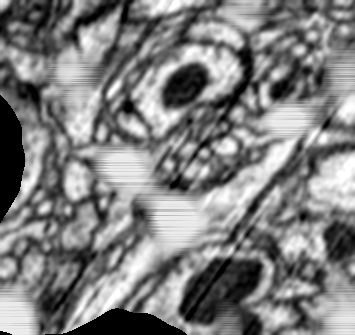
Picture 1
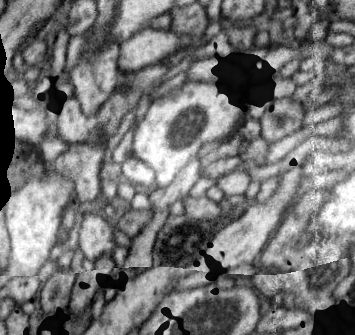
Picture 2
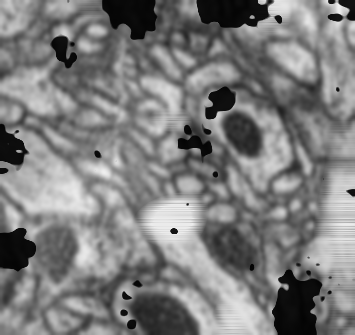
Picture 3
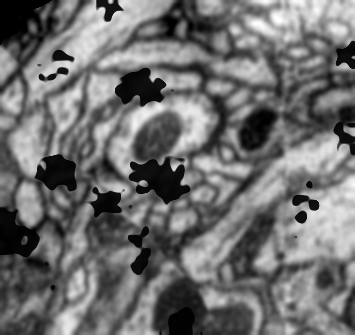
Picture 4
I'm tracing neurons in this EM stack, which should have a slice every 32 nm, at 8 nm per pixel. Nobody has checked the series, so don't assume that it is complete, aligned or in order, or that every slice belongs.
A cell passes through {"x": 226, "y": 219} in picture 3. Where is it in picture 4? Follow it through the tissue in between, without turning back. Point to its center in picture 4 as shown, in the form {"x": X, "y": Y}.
{"x": 179, "y": 223}

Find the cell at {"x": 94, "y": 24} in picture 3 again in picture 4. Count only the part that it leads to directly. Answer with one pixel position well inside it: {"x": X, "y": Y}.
{"x": 300, "y": 52}

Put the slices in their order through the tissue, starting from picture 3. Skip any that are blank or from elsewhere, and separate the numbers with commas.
3, 2, 1, 4

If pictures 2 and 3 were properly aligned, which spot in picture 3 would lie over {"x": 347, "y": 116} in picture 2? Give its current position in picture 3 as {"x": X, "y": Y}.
{"x": 84, "y": 105}

